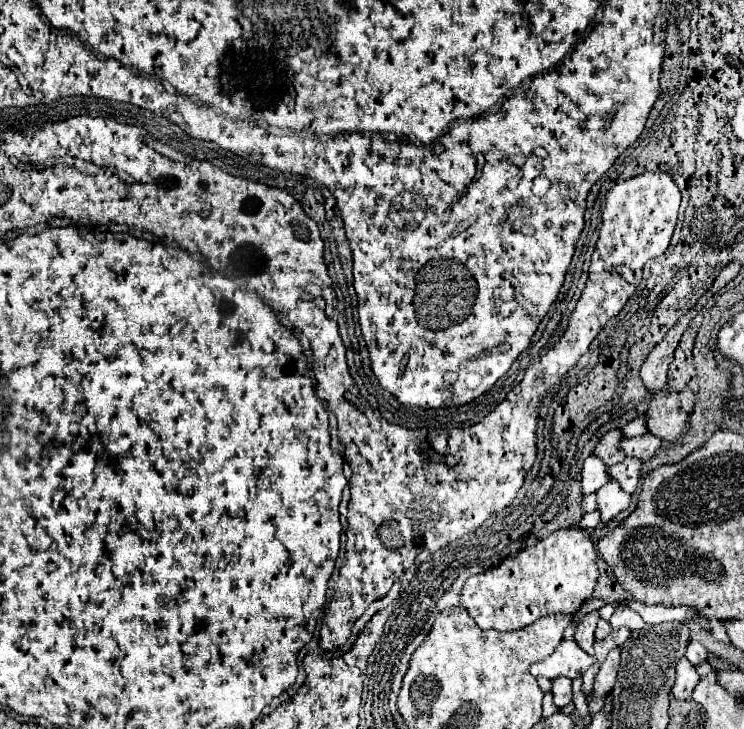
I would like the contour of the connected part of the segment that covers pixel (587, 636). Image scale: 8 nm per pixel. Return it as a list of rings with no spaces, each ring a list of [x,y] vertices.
[[[590,612],[586,616],[580,618],[580,622],[576,622],[576,634],[574,640],[576,644],[590,656],[594,656],[594,630],[596,630],[596,622],[600,620],[598,612]]]

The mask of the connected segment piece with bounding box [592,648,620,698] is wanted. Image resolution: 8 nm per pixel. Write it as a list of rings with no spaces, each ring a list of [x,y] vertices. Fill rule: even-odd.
[[[614,648],[606,660],[602,662],[596,678],[594,678],[594,688],[592,688],[592,696],[600,698],[600,696],[608,696],[614,682],[616,682],[616,672],[620,666],[620,648]]]

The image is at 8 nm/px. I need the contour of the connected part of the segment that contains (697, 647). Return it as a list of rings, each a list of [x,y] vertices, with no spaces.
[[[690,642],[688,648],[686,648],[686,658],[688,658],[690,664],[696,666],[696,664],[700,664],[708,658],[708,650],[700,642]]]

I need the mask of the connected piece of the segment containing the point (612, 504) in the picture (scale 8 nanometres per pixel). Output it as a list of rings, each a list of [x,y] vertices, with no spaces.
[[[610,480],[608,484],[604,484],[604,488],[600,488],[596,492],[596,502],[598,502],[598,512],[600,512],[600,526],[608,524],[618,512],[626,510],[630,504],[630,494],[620,490],[620,484],[616,484],[614,480]]]

